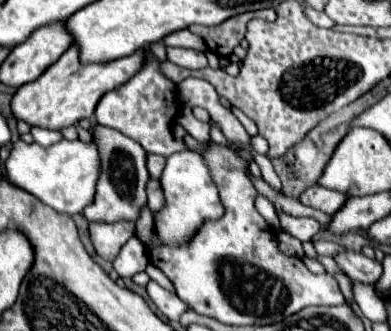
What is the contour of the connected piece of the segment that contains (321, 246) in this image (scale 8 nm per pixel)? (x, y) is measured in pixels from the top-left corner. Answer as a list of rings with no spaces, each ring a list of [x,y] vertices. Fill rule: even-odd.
[[[312,240],[312,246],[318,254],[324,254],[324,256],[332,256],[334,252],[340,252],[340,244],[336,242],[328,242],[328,240]]]

